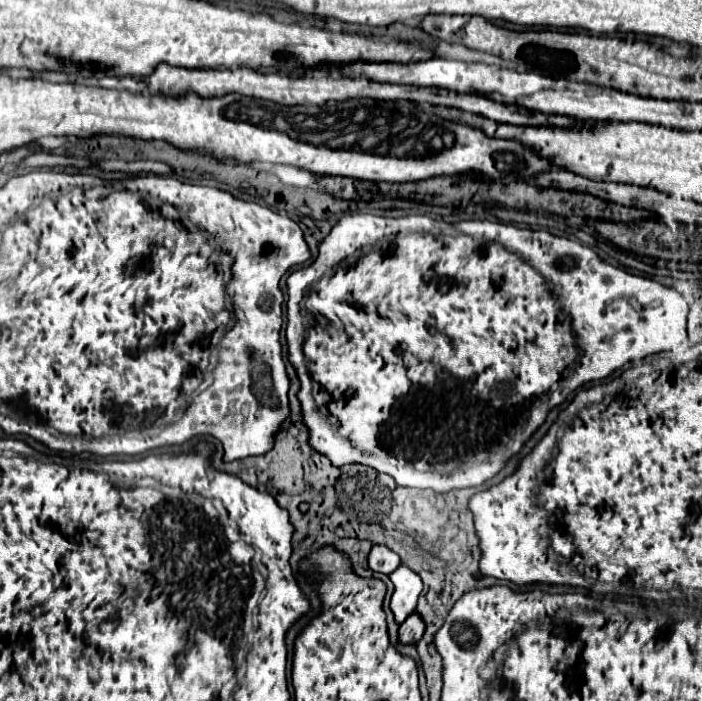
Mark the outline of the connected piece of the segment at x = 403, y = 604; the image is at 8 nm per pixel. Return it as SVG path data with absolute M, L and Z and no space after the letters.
M400 564L390 574L390 580L394 582L394 594L390 600L390 608L394 612L396 622L402 624L416 610L416 602L422 592L422 580L414 570L410 570L404 564Z

